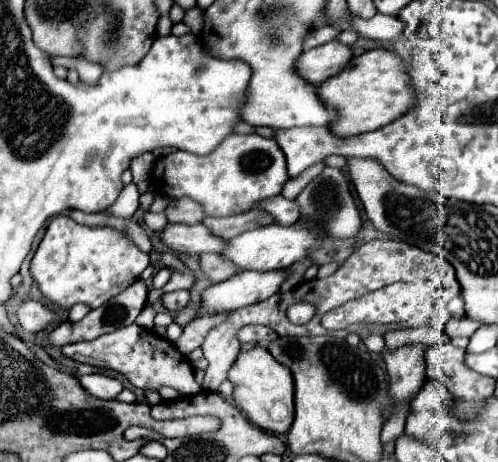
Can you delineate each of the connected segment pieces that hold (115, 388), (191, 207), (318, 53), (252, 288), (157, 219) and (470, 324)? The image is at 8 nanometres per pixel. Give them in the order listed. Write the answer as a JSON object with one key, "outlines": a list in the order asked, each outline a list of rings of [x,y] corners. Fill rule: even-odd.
{"outlines":[[[[88,374],[88,376],[80,376],[80,384],[84,386],[84,390],[96,398],[102,400],[114,400],[122,390],[122,382],[118,378],[106,376],[106,374]]],[[[190,198],[172,200],[168,204],[168,208],[164,210],[164,214],[170,224],[198,224],[204,220],[202,206],[198,206],[198,202],[190,200]],[[180,220],[190,220],[190,222],[180,222]]],[[[334,40],[312,50],[304,50],[296,62],[298,72],[316,86],[342,72],[352,60],[352,48]]],[[[288,268],[268,272],[246,270],[242,274],[236,274],[224,282],[206,288],[202,294],[204,308],[208,314],[214,314],[214,312],[232,312],[242,306],[256,304],[260,300],[274,296],[286,278]]],[[[146,212],[146,214],[144,214],[144,224],[146,224],[150,230],[154,230],[154,232],[162,232],[162,228],[164,228],[168,222],[166,222],[166,218],[162,218],[162,212],[158,212],[158,214]]],[[[460,318],[460,320],[452,320],[448,324],[446,332],[450,338],[454,338],[454,336],[468,336],[470,338],[480,326],[482,326],[482,322],[476,322],[472,318]]]]}

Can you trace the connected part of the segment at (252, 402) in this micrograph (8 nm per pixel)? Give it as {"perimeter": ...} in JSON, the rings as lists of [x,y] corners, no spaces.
{"perimeter":[[[254,346],[246,352],[240,350],[236,362],[228,370],[228,380],[234,384],[236,406],[248,416],[250,422],[272,434],[288,432],[294,420],[294,380],[290,370],[276,362],[266,348]]]}

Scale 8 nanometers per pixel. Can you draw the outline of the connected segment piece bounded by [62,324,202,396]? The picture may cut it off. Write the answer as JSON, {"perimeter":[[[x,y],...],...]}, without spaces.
{"perimeter":[[[138,324],[124,326],[92,342],[76,342],[76,344],[64,346],[62,354],[82,364],[116,370],[124,374],[136,388],[142,388],[142,390],[160,390],[162,386],[170,386],[184,396],[196,396],[198,392],[202,392],[200,384],[194,380],[194,370],[188,358],[172,342],[168,344],[166,338],[152,334],[150,330]]]}

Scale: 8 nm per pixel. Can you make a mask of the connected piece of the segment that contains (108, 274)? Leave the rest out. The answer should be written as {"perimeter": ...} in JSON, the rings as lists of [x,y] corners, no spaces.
{"perimeter":[[[54,216],[32,258],[30,272],[40,286],[40,292],[60,308],[68,310],[80,302],[98,308],[134,284],[148,264],[150,256],[124,232],[118,234],[118,230],[112,230],[110,226],[84,226],[70,216]]]}

